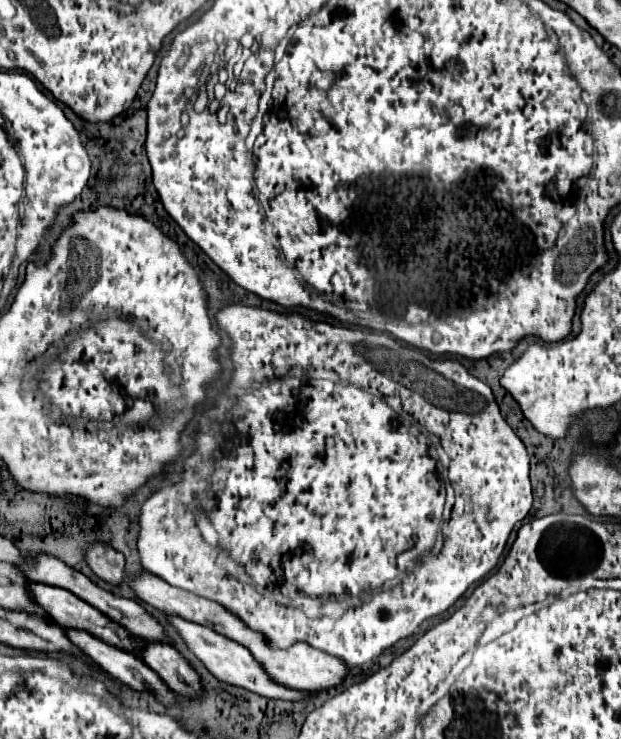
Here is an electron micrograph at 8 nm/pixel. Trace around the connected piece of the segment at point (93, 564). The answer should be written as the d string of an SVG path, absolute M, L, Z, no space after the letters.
M96 543L88 547L90 569L110 585L120 585L124 579L124 555L114 551L106 543Z

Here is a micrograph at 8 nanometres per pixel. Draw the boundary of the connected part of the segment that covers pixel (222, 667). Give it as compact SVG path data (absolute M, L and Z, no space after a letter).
M170 617L172 625L178 629L178 633L182 635L182 639L188 643L188 647L194 651L194 655L210 669L210 673L218 679L218 681L224 681L224 683L230 683L230 685L236 685L236 687L244 687L252 693L258 693L262 697L268 697L268 699L282 699L282 701L304 701L308 699L312 693L308 691L298 691L298 689L290 689L286 685L280 685L276 681L270 679L270 675L264 671L264 667L254 659L254 655L242 647L240 643L234 643L230 641L228 637L224 635L218 635L216 631L210 631L208 627L200 627L196 623L190 623L190 621L184 621L180 617Z

